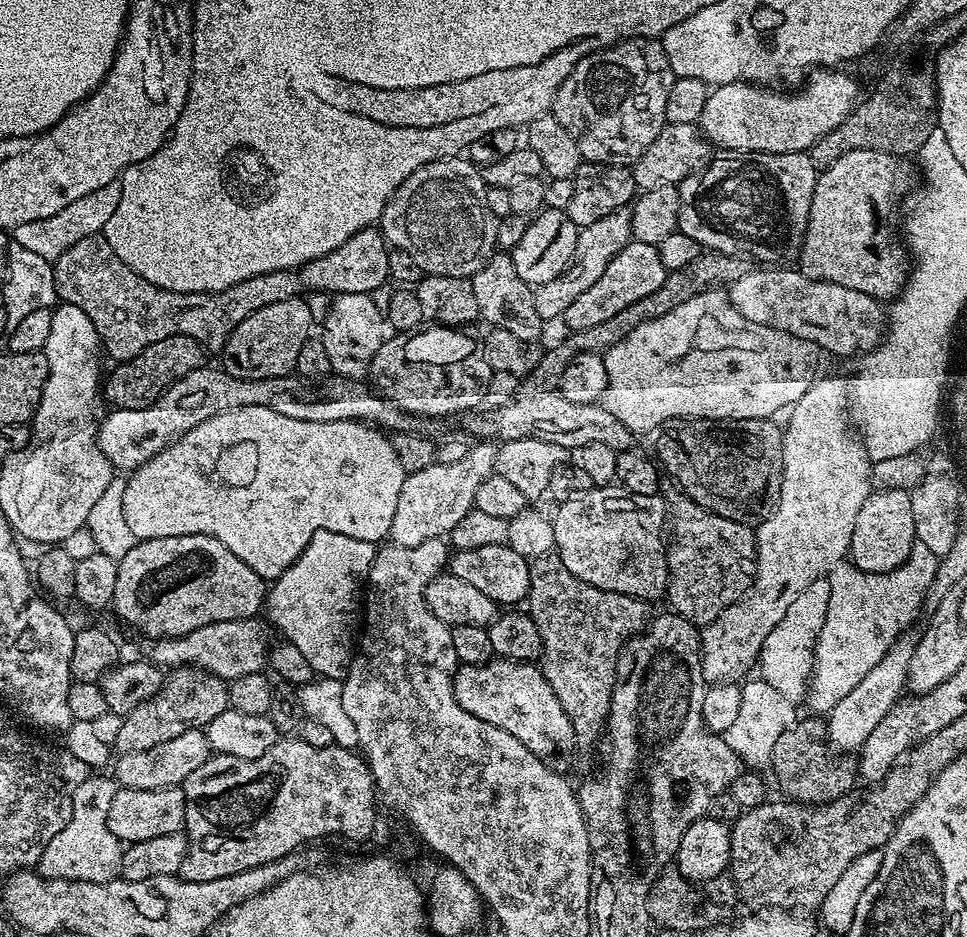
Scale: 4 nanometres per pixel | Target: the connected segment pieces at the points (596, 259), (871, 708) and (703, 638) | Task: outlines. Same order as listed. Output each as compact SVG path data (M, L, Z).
M631 207L619 208L614 214L606 214L606 218L598 218L598 222L590 222L590 226L581 228L571 266L561 276L554 278L554 282L546 282L535 289L534 309L538 310L541 319L544 322L559 321L566 306L570 306L574 298L586 294L586 290L590 290L590 286L602 278L606 266L610 266L610 258L614 258L614 254L618 254L618 250L622 250L631 240Z
M907 635L897 636L888 648L888 653L878 662L878 666L874 666L874 670L870 670L870 674L866 674L866 678L862 678L858 686L854 686L845 696L840 697L827 713L826 740L831 747L833 744L840 751L837 753L852 754L859 750L866 738L870 738L874 726L878 726L878 722L882 722L882 718L886 718L886 714L901 699L908 683L910 658L917 642L915 635Z
M828 376L817 378L812 381L810 390L806 390L806 394L802 394L802 398L798 398L798 402L792 405L790 411L787 413L788 424L783 425L784 437L782 438L783 461L785 468L783 473L782 495L783 503L780 503L779 512L772 516L772 520L768 520L764 524L763 531L760 532L760 549L764 552L760 559L760 578L755 582L754 587L749 591L744 599L732 604L722 612L709 624L703 625L700 633L700 661L702 662L702 670L704 671L705 681L712 686L731 685L733 682L740 682L749 675L748 671L757 667L760 651L766 642L766 634L770 634L770 630L774 630L774 626L778 626L778 622L782 622L782 618L786 614L786 610L790 610L790 602L794 602L794 598L798 598L798 594L802 592L807 586L808 580L811 580L816 573L827 569L832 571L835 564L841 563L849 555L849 548L851 546L851 535L854 534L854 522L857 521L858 510L862 508L862 504L866 498L874 491L872 487L872 466L874 461L868 457L868 451L864 445L863 439L858 435L857 429L848 421L848 408L850 412L850 384L843 380L840 376Z

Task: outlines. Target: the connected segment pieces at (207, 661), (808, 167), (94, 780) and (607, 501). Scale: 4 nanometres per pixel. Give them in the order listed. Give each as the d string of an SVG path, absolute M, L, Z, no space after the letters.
M260 618L214 622L185 636L169 636L167 640L152 640L150 659L161 670L195 666L231 682L246 674L265 671L270 660L268 632L270 633L269 625Z
M717 151L703 167L689 174L678 185L678 231L690 234L690 238L694 238L701 249L747 257L764 266L795 261L800 255L800 247L806 234L817 175L818 169L808 152L762 154Z
M89 775L87 780L74 790L70 822L50 838L50 846L42 854L38 871L45 880L81 880L94 884L104 884L107 880L121 875L120 858L122 841L110 834L106 824L106 814L110 814L110 802L114 802L117 783L111 775Z
M593 486L586 494L575 496L569 500L563 501L559 505L560 508L554 515L552 525L554 526L554 538L556 539L555 551L558 553L558 559L566 566L566 570L570 570L570 574L574 574L576 578L582 578L582 582L590 582L590 586L598 586L598 590L610 590L618 594L630 594L634 598L645 602L653 602L665 595L668 590L668 544L666 543L666 536L664 540L664 528L666 532L666 504L660 501L659 495L643 496L636 494L623 486L609 486L606 488L597 488Z

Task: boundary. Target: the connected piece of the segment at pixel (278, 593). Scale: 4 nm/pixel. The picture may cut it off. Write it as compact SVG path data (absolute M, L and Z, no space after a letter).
M322 530L310 538L306 550L285 570L277 580L271 581L266 592L266 616L271 627L281 632L283 639L293 644L311 665L317 677L328 677L343 681L352 664L354 645L358 640L358 629L362 624L362 601L366 596L366 585L370 566L378 548L358 538Z

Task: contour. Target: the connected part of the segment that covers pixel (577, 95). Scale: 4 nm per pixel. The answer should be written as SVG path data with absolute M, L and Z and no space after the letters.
M635 35L630 40L619 40L616 44L609 44L606 48L601 48L591 52L588 56L584 56L577 64L572 65L568 70L568 76L562 82L562 86L558 86L556 97L552 100L550 109L551 115L556 117L556 120L570 130L570 134L574 138L574 142L578 142L578 150L581 157L589 164L623 164L632 166L636 160L647 150L652 142L657 138L660 131L666 125L666 94L670 94L670 86L673 82L672 67L666 58L666 50L663 43L659 39L649 38L647 35Z

